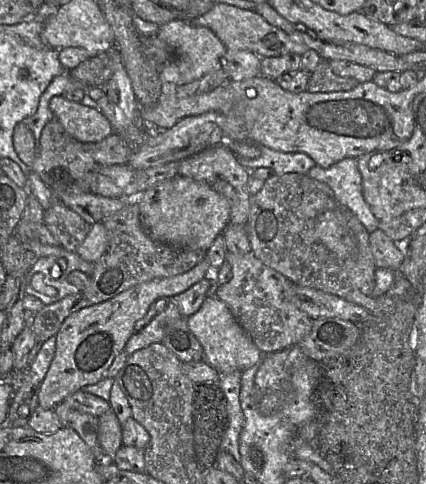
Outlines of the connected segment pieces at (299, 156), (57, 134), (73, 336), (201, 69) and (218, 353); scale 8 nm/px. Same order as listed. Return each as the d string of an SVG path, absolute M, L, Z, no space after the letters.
M265 146L260 147L261 153L258 157L240 159L240 163L249 171L265 167L271 169L275 175L284 175L289 173L305 175L316 165L315 161L304 153L282 152Z
M55 117L45 124L38 148L32 131L23 122L14 128L13 145L28 169L38 174L55 195L91 192L92 179L96 172L103 167L127 164L133 153L127 142L115 133L99 142L78 141L66 132Z
M206 256L187 272L139 283L107 301L82 308L68 316L55 335L55 354L38 386L38 406L53 409L69 395L102 380L115 357L124 350L136 322L144 317L157 299L180 294L210 274L211 265Z
M177 19L160 25L156 36L175 50L175 58L159 69L162 81L179 86L222 69L227 48L209 28L194 26L190 20Z
M207 296L200 309L186 318L187 325L203 348L203 360L220 373L241 371L259 363L263 353L235 319L226 303Z

